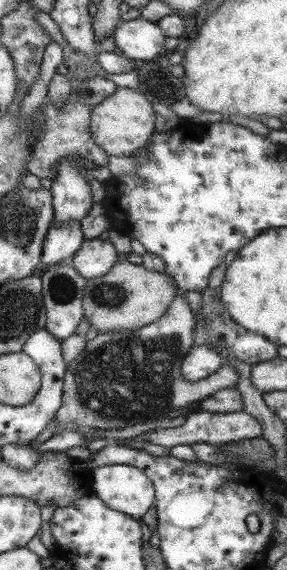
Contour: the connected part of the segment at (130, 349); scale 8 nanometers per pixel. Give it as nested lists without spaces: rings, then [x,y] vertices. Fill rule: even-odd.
[[[182,293],[174,296],[168,309],[152,324],[136,330],[97,333],[65,368],[61,407],[53,434],[77,431],[77,427],[101,430],[122,429],[162,419],[168,411],[202,400],[222,389],[234,388],[239,375],[223,362],[214,373],[190,383],[181,376],[181,363],[194,337],[195,317]]]

